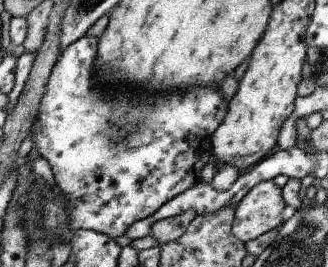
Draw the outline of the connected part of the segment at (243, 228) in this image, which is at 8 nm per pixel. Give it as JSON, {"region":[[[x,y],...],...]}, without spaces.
{"region":[[[272,180],[260,182],[241,199],[234,210],[232,233],[246,243],[280,227],[286,202],[282,188]]]}

